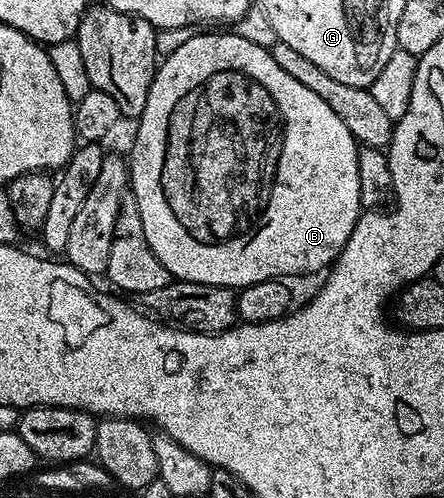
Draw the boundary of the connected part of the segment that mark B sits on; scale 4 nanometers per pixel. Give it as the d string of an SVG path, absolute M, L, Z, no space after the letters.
M231 31L231 33L199 33L197 35L195 33L189 37L187 42L181 43L171 54L164 56L158 62L155 78L149 87L149 99L145 99L145 111L138 117L136 125L139 126L135 129L135 146L131 149L131 157L129 156L129 193L139 208L141 227L145 227L145 239L149 243L153 255L157 259L161 259L161 263L171 272L172 278L195 283L209 283L210 285L225 285L229 289L238 291L244 285L276 279L292 279L291 277L295 276L296 273L315 273L318 269L323 268L323 270L326 270L343 250L353 227L359 222L361 206L359 204L357 155L360 148L357 146L355 137L349 131L349 127L345 127L345 123L341 123L341 119L337 119L337 114L329 108L329 103L325 103L325 99L321 99L321 95L309 91L309 87L297 83L297 79L293 79L293 75L281 71L281 67L277 67L277 59L273 59L270 48L263 48L258 46L256 42L250 42L249 39L243 38L238 31Z

